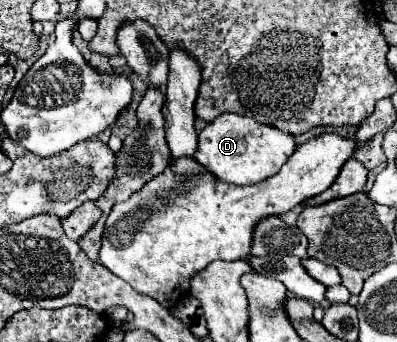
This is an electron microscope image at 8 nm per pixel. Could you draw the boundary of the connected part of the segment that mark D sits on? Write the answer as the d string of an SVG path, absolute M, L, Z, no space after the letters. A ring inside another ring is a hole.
M223 113L215 121L207 123L197 135L197 151L193 157L217 179L233 185L249 185L275 175L295 151L295 147L295 135L285 135L285 131L261 125L251 117Z

